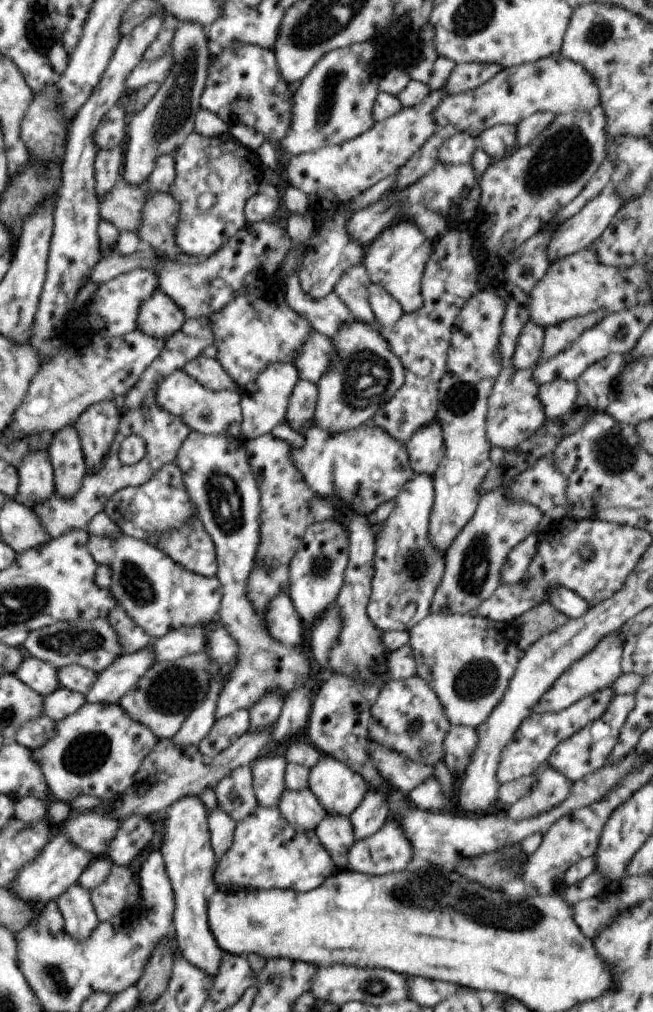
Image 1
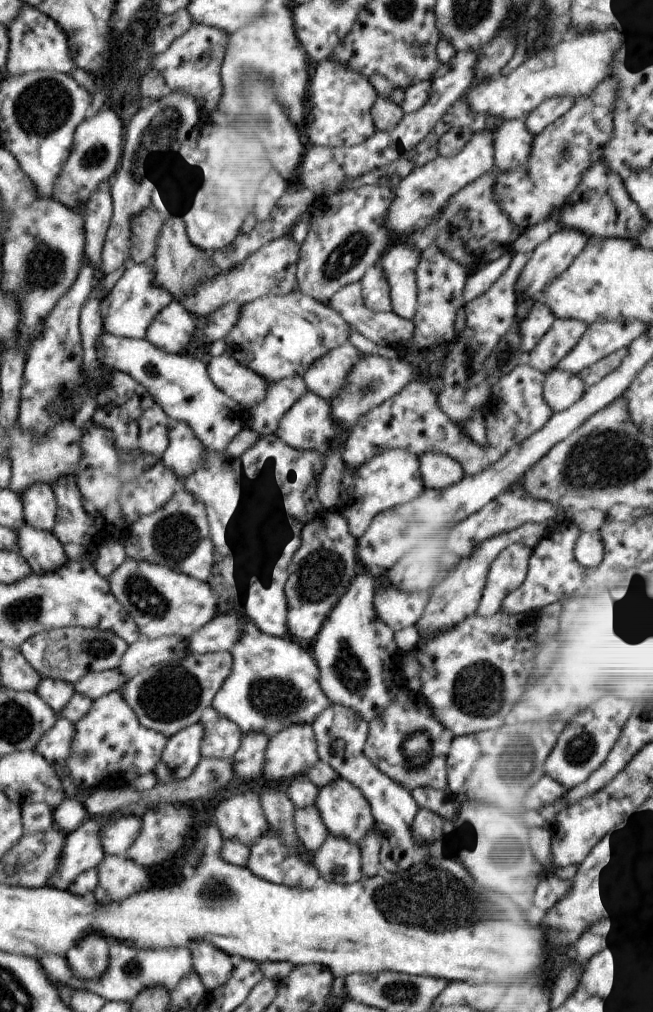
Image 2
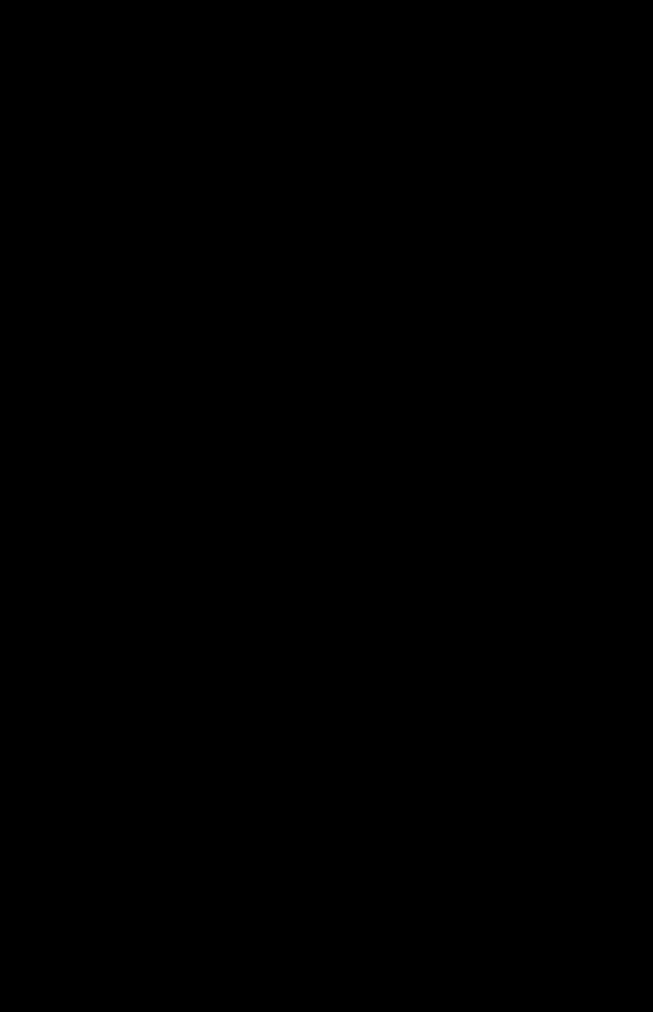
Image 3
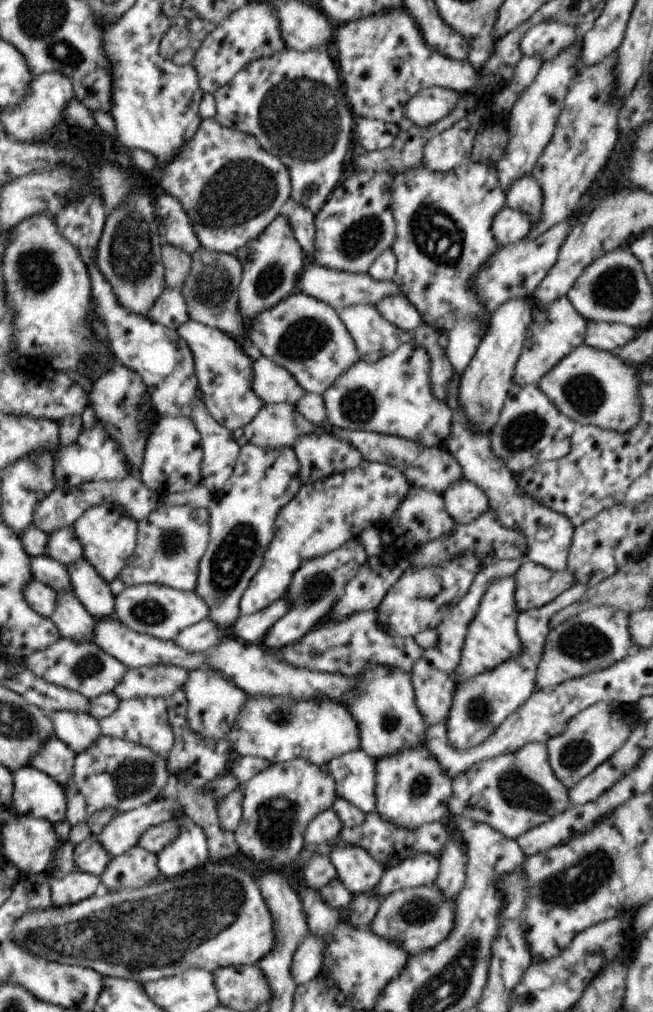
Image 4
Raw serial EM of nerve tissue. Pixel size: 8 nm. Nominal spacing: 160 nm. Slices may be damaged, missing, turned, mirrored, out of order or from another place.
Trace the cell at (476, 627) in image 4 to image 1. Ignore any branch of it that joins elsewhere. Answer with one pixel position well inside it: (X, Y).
(515, 570)

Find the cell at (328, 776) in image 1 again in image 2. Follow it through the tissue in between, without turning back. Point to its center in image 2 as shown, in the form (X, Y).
(344, 810)

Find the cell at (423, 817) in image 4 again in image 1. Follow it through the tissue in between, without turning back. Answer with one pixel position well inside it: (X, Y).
(408, 718)

